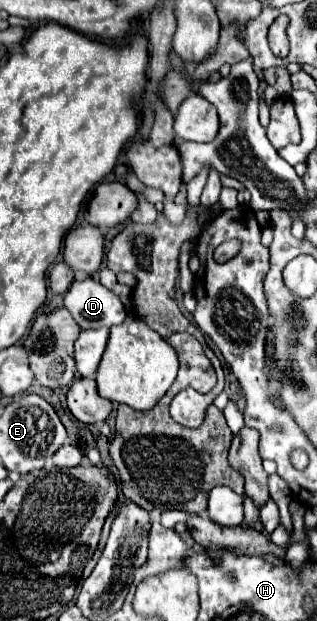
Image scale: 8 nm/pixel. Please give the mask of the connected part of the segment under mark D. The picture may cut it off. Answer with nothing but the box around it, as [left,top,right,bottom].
[64,277,128,329]

